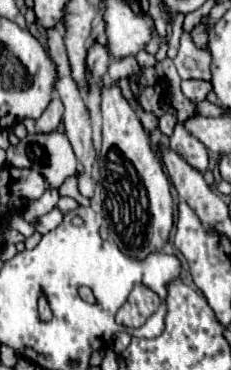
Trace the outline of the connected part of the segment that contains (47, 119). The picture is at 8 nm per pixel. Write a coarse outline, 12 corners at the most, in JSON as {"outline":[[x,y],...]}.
{"outline":[[54,97],[40,119],[26,119],[28,133],[52,133],[62,123]]}

